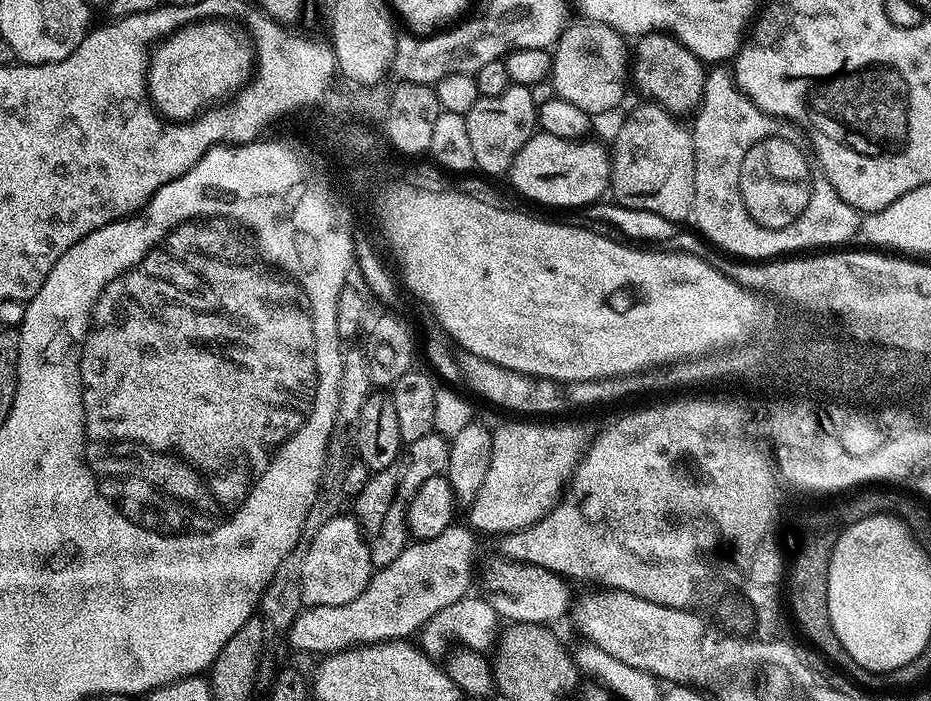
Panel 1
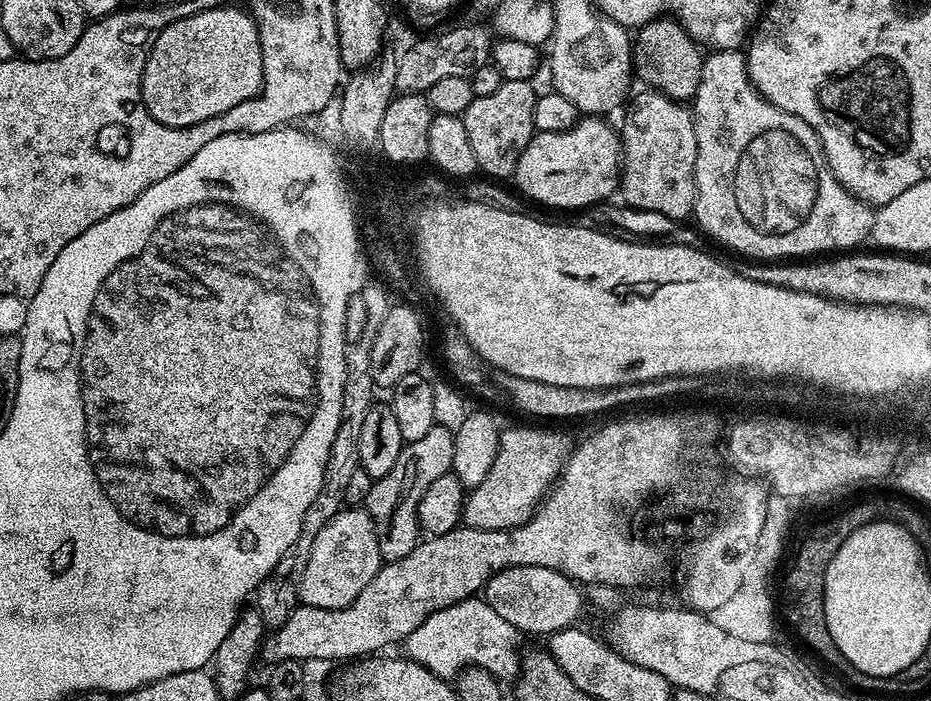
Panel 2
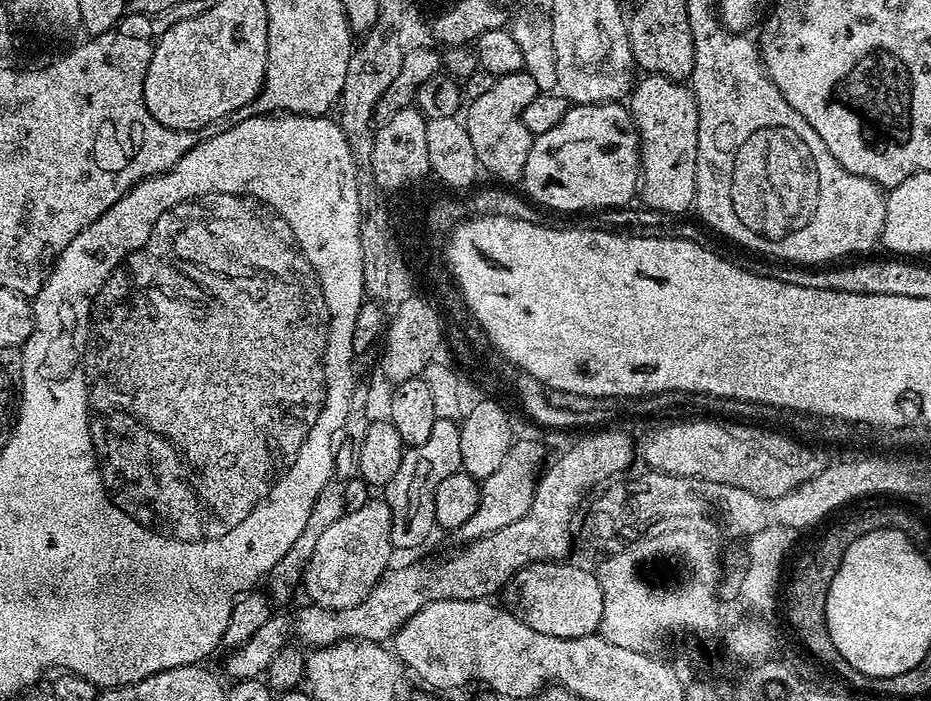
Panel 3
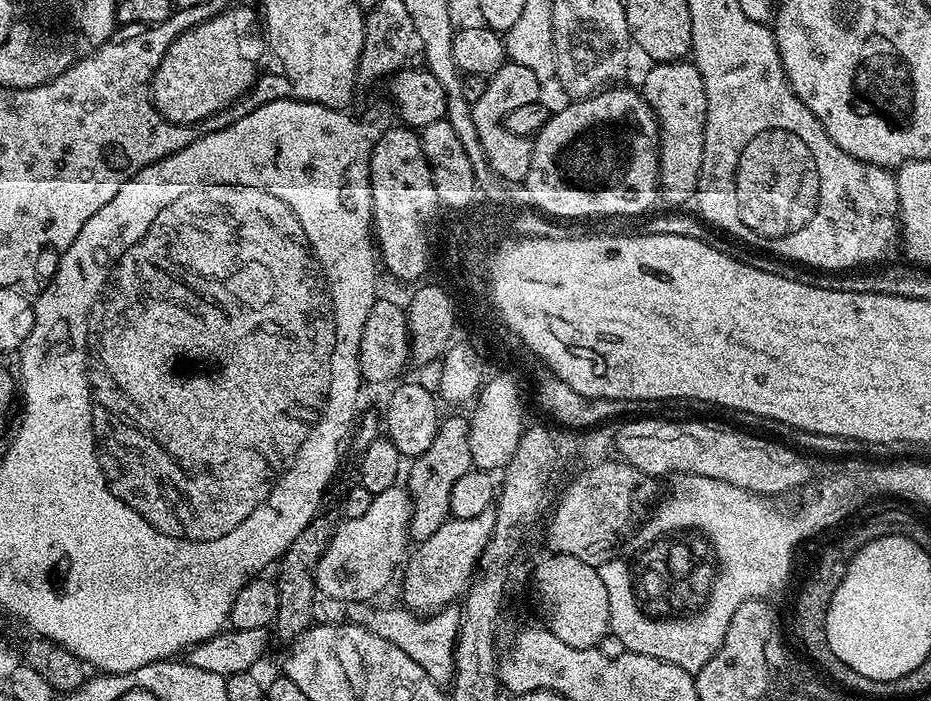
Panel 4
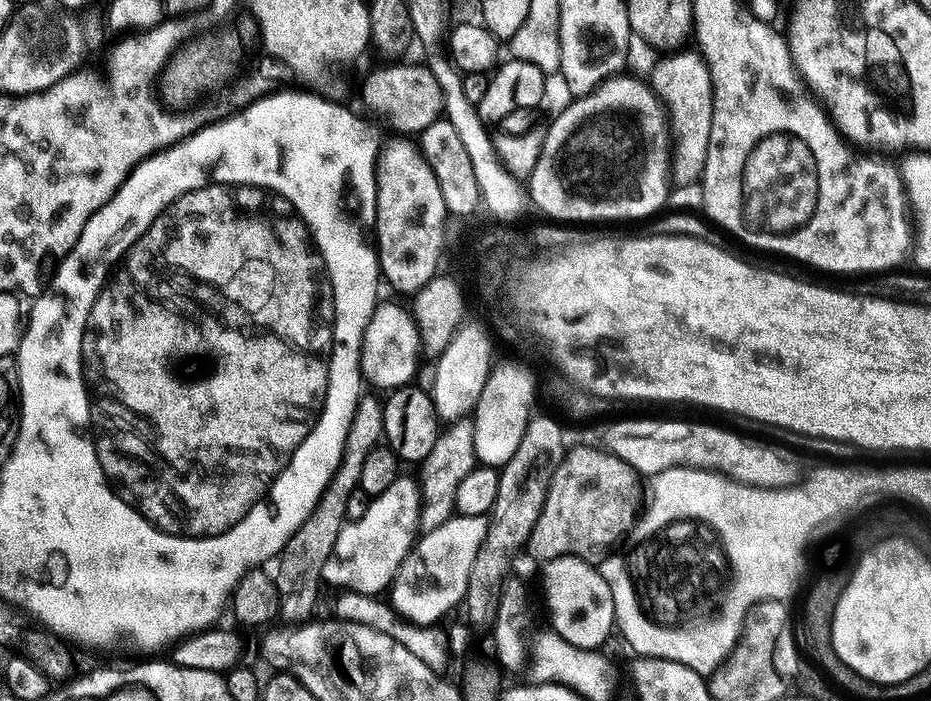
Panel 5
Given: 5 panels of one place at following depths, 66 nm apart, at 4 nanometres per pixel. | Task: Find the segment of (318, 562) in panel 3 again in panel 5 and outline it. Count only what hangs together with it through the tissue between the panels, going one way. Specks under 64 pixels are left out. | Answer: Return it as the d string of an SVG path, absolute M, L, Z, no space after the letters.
M404 474L397 475L396 480L390 482L390 490L376 496L362 518L345 523L341 528L332 556L326 558L326 566L322 566L323 583L368 596L380 594L383 588L385 591L418 539L421 507L421 485Z

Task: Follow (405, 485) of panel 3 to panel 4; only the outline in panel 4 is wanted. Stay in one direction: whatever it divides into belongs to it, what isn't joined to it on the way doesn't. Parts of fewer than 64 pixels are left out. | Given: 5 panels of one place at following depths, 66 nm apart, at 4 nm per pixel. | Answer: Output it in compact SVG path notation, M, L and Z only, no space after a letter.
M445 415L440 421L440 432L434 438L434 446L430 446L426 454L417 456L411 461L413 470L420 475L420 480L412 476L408 480L409 485L407 484L412 502L412 517L408 519L407 535L411 539L413 536L413 541L428 540L430 534L434 534L434 530L438 530L449 520L450 490L454 488L454 482L462 478L462 474L473 471L469 423L467 415Z

